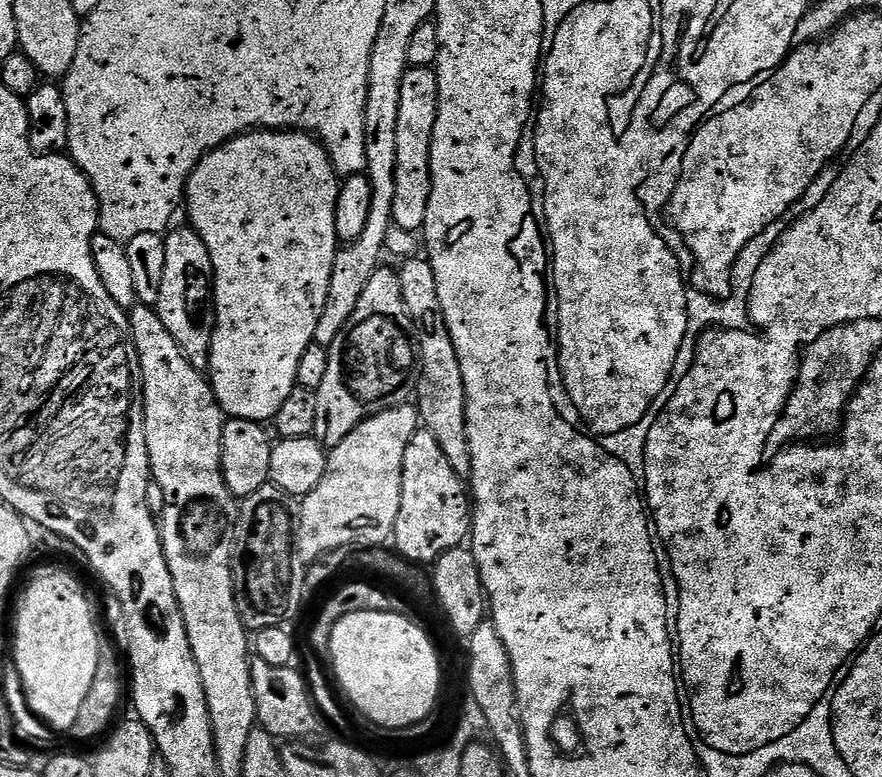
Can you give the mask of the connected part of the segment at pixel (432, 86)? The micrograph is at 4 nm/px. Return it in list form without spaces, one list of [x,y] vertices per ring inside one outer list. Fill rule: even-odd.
[[[409,67],[402,78],[402,98],[398,101],[397,149],[398,162],[394,170],[394,206],[392,207],[393,225],[407,232],[419,233],[426,222],[426,206],[430,206],[432,189],[432,139],[434,122],[438,118],[438,78],[431,67]]]

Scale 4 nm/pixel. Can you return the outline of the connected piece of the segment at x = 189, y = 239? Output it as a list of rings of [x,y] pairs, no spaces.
[[[175,228],[164,236],[166,267],[154,307],[158,318],[162,318],[162,326],[170,330],[170,338],[178,342],[186,362],[199,372],[207,373],[216,325],[214,266],[210,262],[210,250],[206,250],[206,242],[202,242],[195,228]]]

